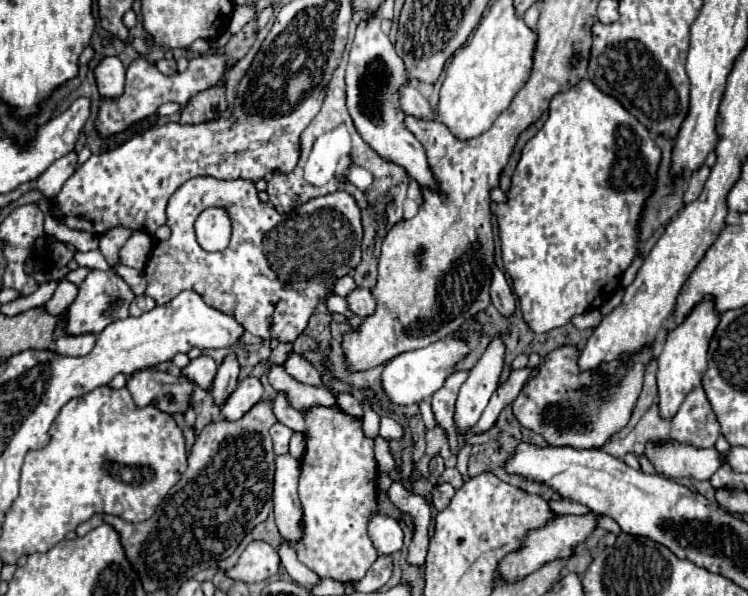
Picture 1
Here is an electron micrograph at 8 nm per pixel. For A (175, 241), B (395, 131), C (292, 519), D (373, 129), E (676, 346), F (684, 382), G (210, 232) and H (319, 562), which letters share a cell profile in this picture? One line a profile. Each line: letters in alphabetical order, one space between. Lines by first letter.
A
B D
C
E F
G
H

